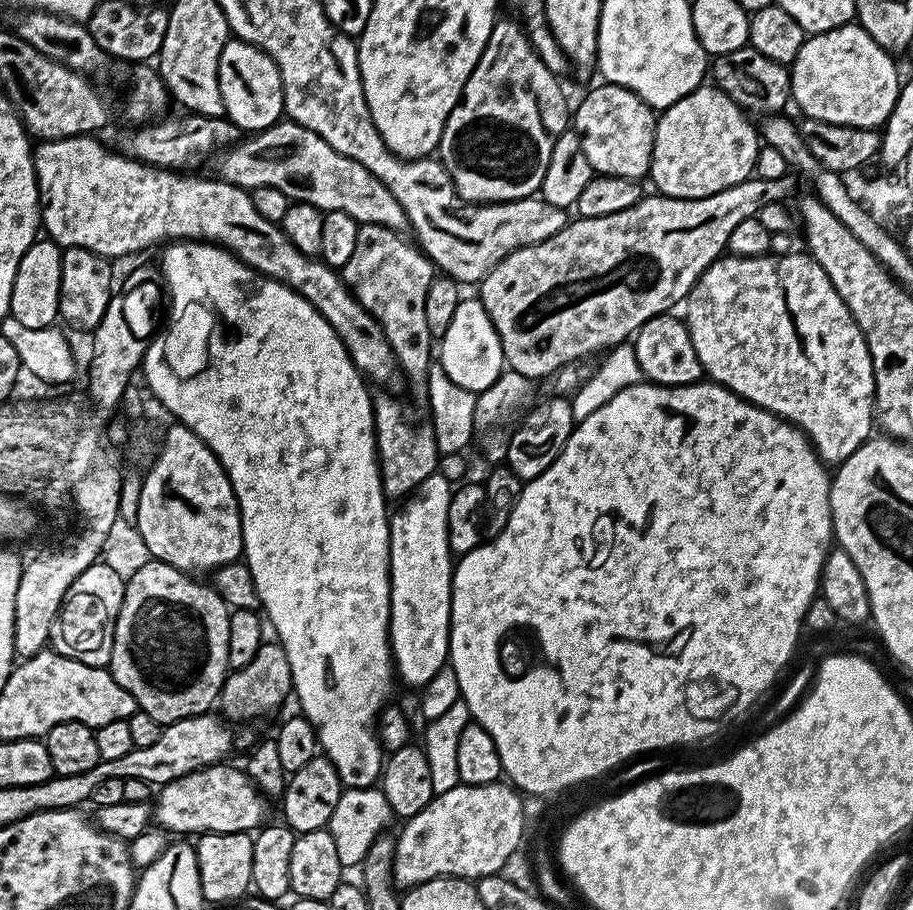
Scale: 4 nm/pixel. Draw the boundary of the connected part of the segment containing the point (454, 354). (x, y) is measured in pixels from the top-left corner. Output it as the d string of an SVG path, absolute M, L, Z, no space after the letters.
M478 298L461 299L458 310L454 310L454 322L446 326L446 334L438 340L438 361L449 377L465 390L479 393L497 382L505 372L506 361L498 330L486 314L486 306Z

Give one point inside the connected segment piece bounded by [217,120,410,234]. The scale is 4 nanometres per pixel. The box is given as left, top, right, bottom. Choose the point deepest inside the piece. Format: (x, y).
(296, 161)

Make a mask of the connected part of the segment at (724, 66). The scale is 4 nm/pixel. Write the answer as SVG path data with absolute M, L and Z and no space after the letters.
M750 46L715 57L710 64L710 80L715 87L722 89L735 104L744 109L745 113L756 118L783 113L784 107L790 104L792 78L789 69L778 62L770 62L770 58L758 54L758 50Z

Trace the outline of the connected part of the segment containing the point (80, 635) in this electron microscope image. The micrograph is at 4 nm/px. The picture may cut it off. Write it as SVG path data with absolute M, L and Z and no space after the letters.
M99 562L82 570L82 574L74 578L74 586L66 590L66 598L52 623L51 651L74 658L86 666L108 668L112 662L114 626L122 610L125 583L116 570Z

